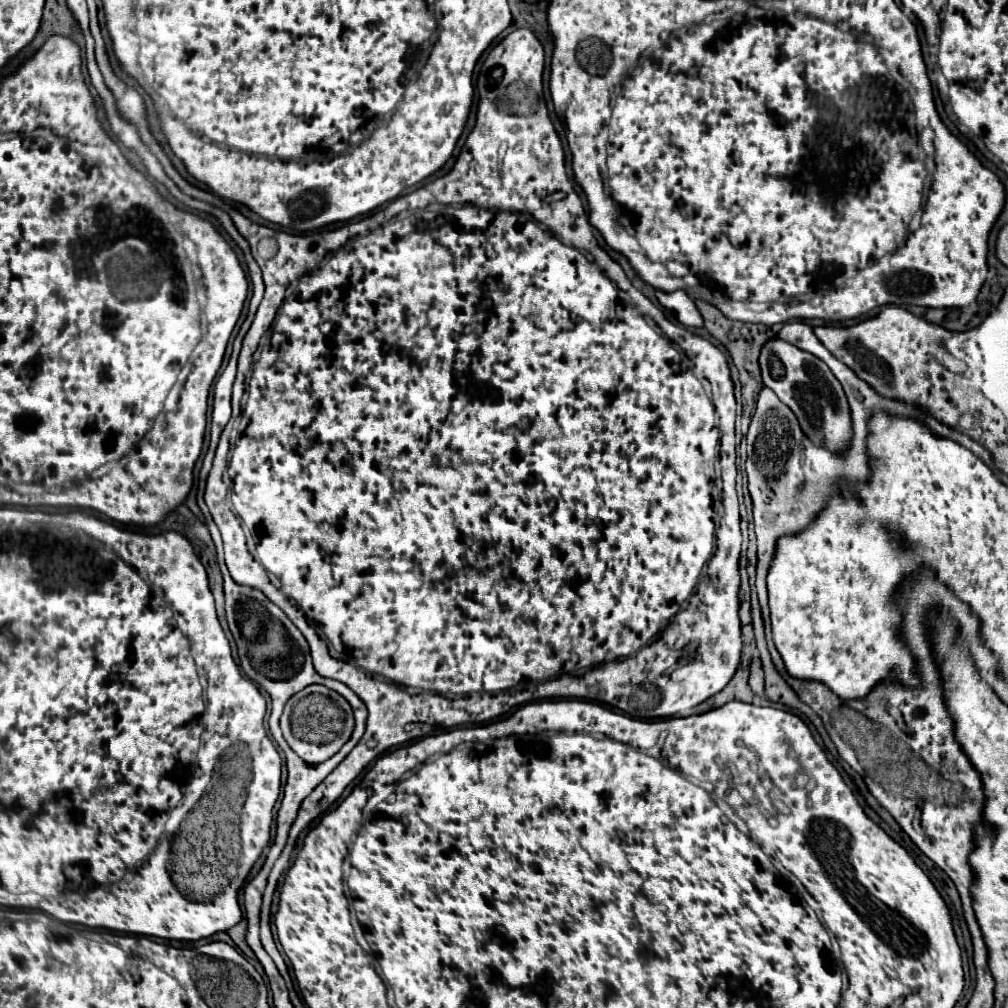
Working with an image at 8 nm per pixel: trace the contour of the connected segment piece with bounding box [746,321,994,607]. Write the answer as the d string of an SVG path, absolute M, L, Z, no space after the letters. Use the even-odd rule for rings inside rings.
M800 321L786 323L780 329L778 337L782 337L788 343L794 343L798 349L818 351L818 359L822 359L830 367L830 371L836 375L836 379L842 383L842 389L844 389L848 405L850 405L852 441L850 441L850 447L844 453L830 453L828 449L820 449L808 437L804 437L804 433L800 429L800 423L794 417L794 413L772 391L760 391L756 413L752 415L750 431L746 436L748 491L750 491L750 497L752 497L752 503L754 503L754 523L756 523L756 537L758 537L758 581L756 581L756 589L758 589L760 607L768 607L766 573L768 573L770 559L774 555L776 539L788 529L786 523L798 523L798 531L802 531L806 525L810 525L810 521L814 521L818 511L826 505L826 501L830 497L830 491L836 485L836 477L840 477L840 479L844 477L850 483L868 479L870 465L868 465L868 455L866 455L866 435L868 435L866 425L868 425L868 419L870 419L870 415L874 411L882 409L882 411L886 411L890 415L896 413L896 415L916 417L916 419L924 421L938 437L952 439L956 443L966 445L968 449L982 449L982 461L986 465L994 465L994 459L992 459L990 451L986 451L980 443L972 441L968 435L958 433L952 427L936 421L932 415L926 415L926 411L922 411L916 405L908 405L908 403L878 395L850 367L846 367L842 361L834 359L834 355L824 349L824 345L816 339L810 325L800 323ZM800 449L802 449L802 467L800 467Z

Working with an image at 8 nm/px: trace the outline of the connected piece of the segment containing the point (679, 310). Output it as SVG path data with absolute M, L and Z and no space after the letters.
M682 289L674 291L674 293L662 293L656 291L656 297L660 301L660 305L664 305L666 309L672 309L676 313L676 319L686 325L686 327L702 327L702 317L694 305L694 301L682 293Z

